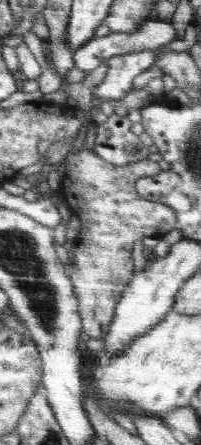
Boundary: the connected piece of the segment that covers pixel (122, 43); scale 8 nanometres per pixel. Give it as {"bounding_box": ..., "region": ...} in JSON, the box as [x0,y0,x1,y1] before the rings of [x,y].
{"bounding_box":[75,18,176,74],"region":[[[155,18],[134,32],[114,32],[110,36],[94,37],[75,52],[77,68],[88,74],[114,56],[158,49],[176,39],[176,26]]]}

